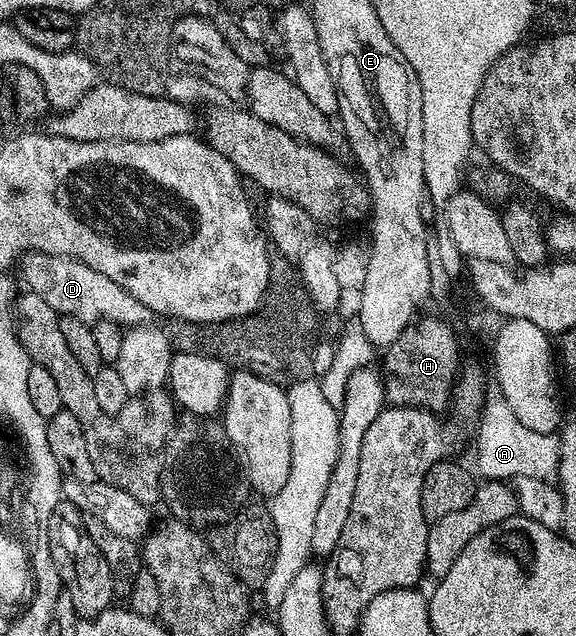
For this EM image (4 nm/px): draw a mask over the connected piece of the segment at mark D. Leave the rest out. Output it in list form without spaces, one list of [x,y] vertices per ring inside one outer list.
[[[45,251],[27,252],[19,262],[27,290],[56,311],[58,315],[68,315],[93,324],[99,319],[108,319],[131,329],[145,326],[152,317],[148,307],[142,305],[132,294],[111,281],[104,273],[90,269],[84,262],[60,254],[46,254]]]

